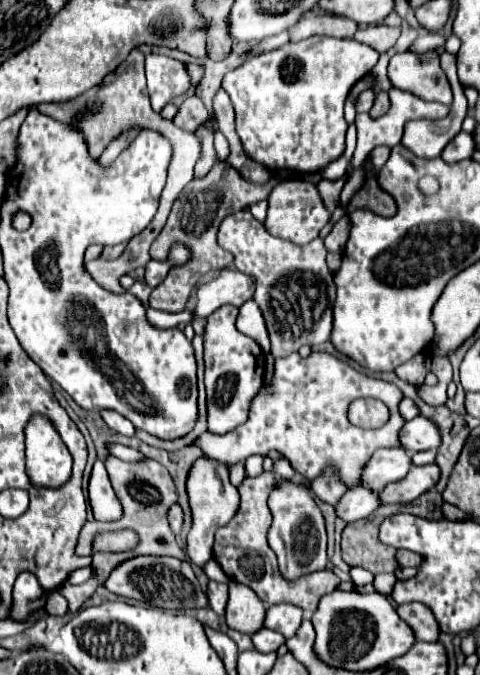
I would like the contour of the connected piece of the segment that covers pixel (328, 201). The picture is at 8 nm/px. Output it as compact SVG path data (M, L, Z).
M345 172L345 176L343 178L339 178L339 180L321 180L319 184L317 184L317 190L319 190L319 194L321 194L321 198L323 198L323 202L325 202L325 206L327 206L327 210L329 212L333 212L335 208L337 208L337 204L339 204L339 194L341 194L341 188L345 186L345 180L349 178L349 172Z

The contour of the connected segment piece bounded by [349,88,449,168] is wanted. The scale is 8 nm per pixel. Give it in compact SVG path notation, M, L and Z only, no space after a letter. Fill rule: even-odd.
M391 88L389 90L389 100L391 100L391 106L389 106L387 114L383 114L381 118L373 120L369 116L357 116L357 120L355 120L355 124L357 124L357 148L355 148L355 154L353 154L351 162L349 162L351 168L359 168L375 146L389 146L389 148L397 146L401 142L403 126L405 126L407 120L415 120L415 118L443 118L449 112L449 106L435 104L435 102L423 102L417 96L413 96L409 92L403 92L399 88Z

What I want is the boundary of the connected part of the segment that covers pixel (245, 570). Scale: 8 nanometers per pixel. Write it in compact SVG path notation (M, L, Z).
M261 472L255 478L251 476L243 478L243 482L237 488L241 494L241 506L233 516L233 520L215 532L213 558L219 562L219 566L229 578L249 586L265 604L271 606L281 602L297 604L301 610L305 610L311 616L317 610L319 600L337 588L339 578L329 568L321 572L313 572L311 576L303 576L295 580L295 584L289 584L285 578L281 578L277 568L277 558L267 544L267 530L273 520L267 506L267 498L269 492L273 492L273 488L277 488L277 478L273 472Z

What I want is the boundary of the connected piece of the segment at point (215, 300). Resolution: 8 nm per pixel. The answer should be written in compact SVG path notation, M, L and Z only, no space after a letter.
M227 266L211 282L205 282L197 288L197 304L193 310L195 318L207 318L217 308L231 304L241 306L255 292L255 280L241 274L237 268Z

